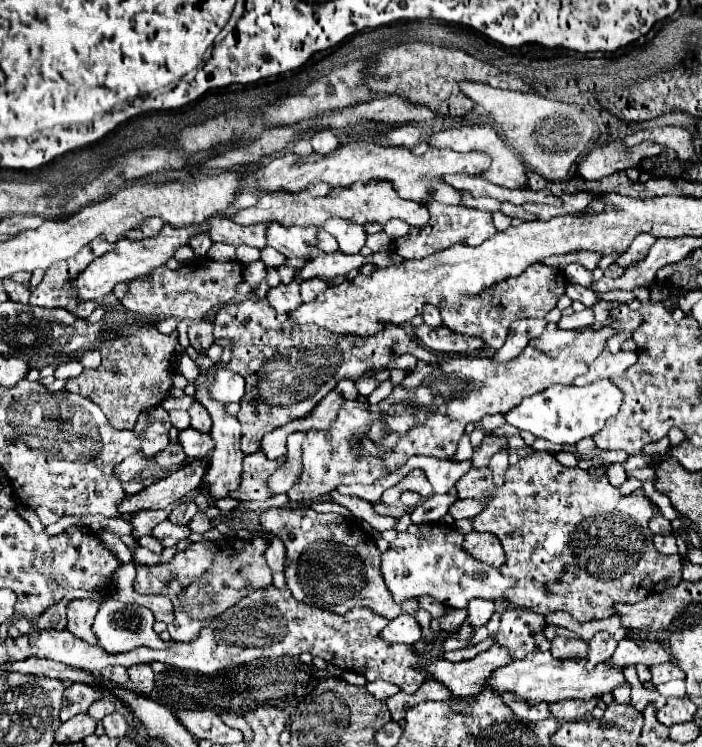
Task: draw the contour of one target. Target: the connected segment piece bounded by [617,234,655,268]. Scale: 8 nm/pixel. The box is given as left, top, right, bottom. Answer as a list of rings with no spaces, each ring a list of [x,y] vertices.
[[[643,234],[643,236],[637,236],[637,240],[621,254],[621,258],[617,260],[623,268],[629,268],[629,266],[635,266],[635,264],[639,264],[645,256],[647,256],[647,252],[649,252],[649,248],[655,244],[655,238],[653,236],[647,236],[647,234]]]

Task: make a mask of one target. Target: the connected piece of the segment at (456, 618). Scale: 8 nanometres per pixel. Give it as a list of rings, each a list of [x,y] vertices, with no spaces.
[[[451,608],[445,616],[431,620],[431,628],[433,628],[433,632],[449,632],[449,634],[451,632],[459,632],[459,628],[465,622],[465,618],[467,618],[465,610]]]

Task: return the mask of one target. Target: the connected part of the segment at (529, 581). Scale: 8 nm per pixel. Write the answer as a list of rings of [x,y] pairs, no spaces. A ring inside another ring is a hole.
[[[547,452],[531,454],[531,456],[527,456],[527,458],[521,458],[515,466],[509,466],[505,484],[503,484],[501,488],[493,486],[493,482],[491,482],[491,470],[489,470],[489,468],[471,468],[465,476],[461,476],[461,478],[457,480],[455,486],[457,486],[457,494],[459,494],[461,498],[483,498],[483,496],[489,494],[489,492],[493,494],[489,506],[487,506],[481,514],[477,514],[477,516],[473,518],[473,522],[475,522],[475,530],[477,530],[477,532],[495,534],[495,536],[499,538],[503,550],[505,550],[507,560],[505,560],[505,564],[501,566],[501,572],[517,578],[515,588],[511,588],[511,592],[507,592],[507,602],[513,604],[513,606],[527,608],[527,610],[533,610],[533,612],[537,612],[537,614],[547,614],[547,612],[563,610],[563,612],[569,612],[569,614],[571,614],[575,620],[579,620],[579,622],[589,622],[589,620],[601,620],[601,618],[607,618],[607,616],[617,614],[617,612],[615,612],[615,602],[635,604],[635,602],[647,598],[649,594],[655,594],[655,592],[657,592],[657,584],[663,582],[663,580],[667,582],[669,588],[681,582],[681,562],[661,562],[661,554],[655,550],[651,536],[645,536],[645,528],[649,526],[649,520],[653,518],[653,502],[645,496],[645,492],[643,492],[641,488],[635,490],[635,492],[629,494],[629,496],[621,496],[621,494],[619,494],[619,488],[611,486],[609,480],[607,480],[607,476],[595,478],[593,474],[589,474],[587,470],[581,470],[581,468],[577,468],[577,466],[575,466],[575,468],[563,468],[563,466],[561,466],[551,454],[547,454]],[[607,578],[613,578],[613,584],[609,584],[609,588],[605,588],[605,590],[609,590],[609,592],[603,592],[603,582],[605,582],[605,586],[607,586]]]

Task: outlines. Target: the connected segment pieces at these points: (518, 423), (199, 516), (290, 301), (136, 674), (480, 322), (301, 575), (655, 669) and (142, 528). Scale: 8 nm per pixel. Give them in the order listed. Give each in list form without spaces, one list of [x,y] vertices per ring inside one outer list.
[[[595,380],[587,386],[551,386],[535,396],[529,396],[519,406],[507,412],[507,422],[519,430],[527,430],[537,438],[545,438],[559,446],[575,446],[583,438],[591,438],[605,426],[605,420],[619,412],[623,392],[611,380]]]
[[[197,512],[195,514],[195,518],[191,520],[191,524],[189,524],[189,530],[191,532],[195,532],[195,534],[203,534],[203,532],[207,532],[207,530],[211,530],[212,522],[207,516],[205,516],[205,512]]]
[[[291,282],[289,286],[279,284],[277,288],[271,288],[271,292],[267,294],[269,304],[279,310],[279,312],[291,312],[295,310],[301,302],[299,302],[299,284]]]
[[[149,664],[131,666],[127,670],[127,676],[133,682],[135,690],[139,690],[143,694],[151,694],[153,692],[153,688],[155,688],[155,674],[153,674],[153,670],[151,670]]]
[[[533,264],[523,274],[501,280],[495,284],[495,288],[487,288],[487,292],[481,292],[479,296],[467,298],[459,302],[459,308],[441,308],[443,324],[459,334],[479,336],[487,346],[501,348],[503,340],[507,338],[507,328],[517,318],[543,318],[549,310],[557,306],[557,300],[565,294],[567,278],[561,270],[545,266],[545,264]]]
[[[309,506],[271,508],[261,512],[259,522],[285,544],[285,582],[297,600],[335,614],[345,614],[351,608],[369,608],[387,620],[397,618],[401,612],[417,612],[417,600],[393,600],[379,572],[381,552],[377,542],[373,534],[361,530],[359,522],[341,514],[319,514]]]
[[[667,662],[667,664],[659,664],[659,666],[651,666],[651,674],[653,674],[653,684],[659,686],[659,684],[665,684],[669,680],[683,680],[683,670],[677,668],[677,664],[673,662]]]
[[[167,508],[167,510],[155,510],[155,512],[137,512],[137,514],[129,520],[129,524],[133,526],[133,532],[131,532],[133,540],[137,542],[141,536],[151,534],[157,524],[161,524],[163,520],[167,520],[169,512],[171,512],[171,508]]]

